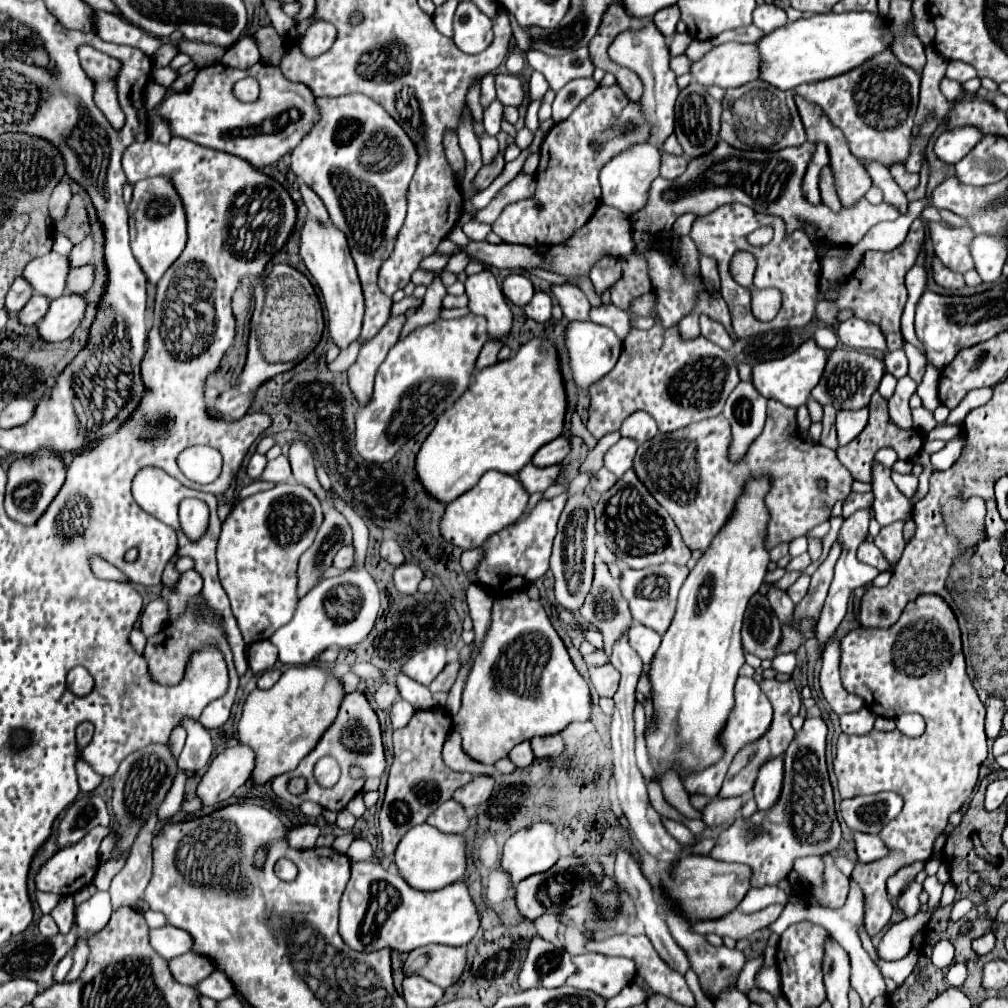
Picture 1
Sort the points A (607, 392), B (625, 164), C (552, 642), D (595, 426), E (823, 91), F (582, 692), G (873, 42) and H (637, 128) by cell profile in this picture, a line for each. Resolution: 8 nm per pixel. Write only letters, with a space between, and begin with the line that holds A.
A D
B
C F
E
G
H

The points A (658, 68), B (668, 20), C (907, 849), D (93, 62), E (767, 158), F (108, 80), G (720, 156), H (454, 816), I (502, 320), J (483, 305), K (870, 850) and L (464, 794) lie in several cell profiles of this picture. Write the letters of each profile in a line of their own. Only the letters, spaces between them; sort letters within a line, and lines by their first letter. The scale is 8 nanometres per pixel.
A
B
C
D F
E G
H
I J
K
L

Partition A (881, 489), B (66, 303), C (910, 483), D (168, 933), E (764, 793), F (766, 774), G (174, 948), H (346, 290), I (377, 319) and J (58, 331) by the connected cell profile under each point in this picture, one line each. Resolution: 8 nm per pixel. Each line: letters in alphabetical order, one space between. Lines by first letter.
A
B J
C
D G
E F
H
I

